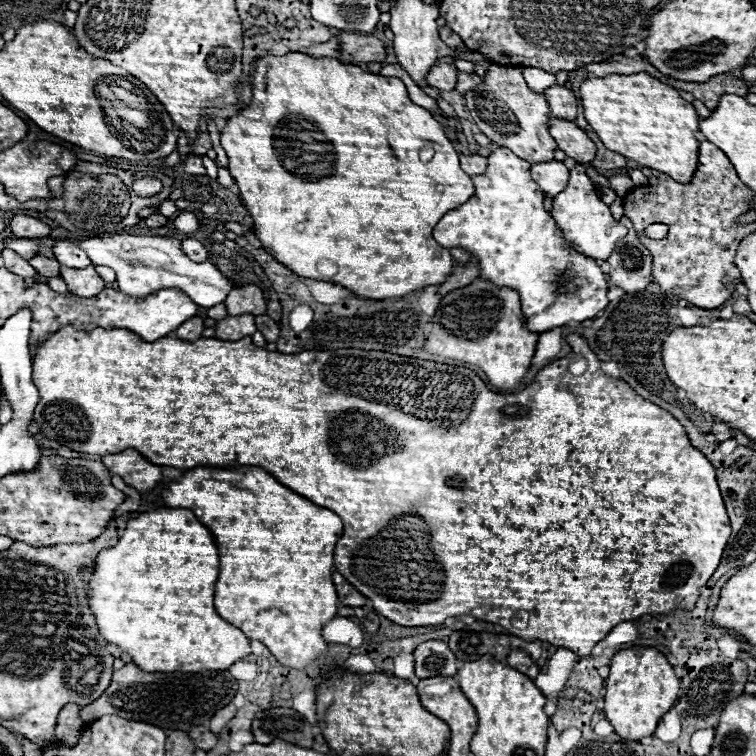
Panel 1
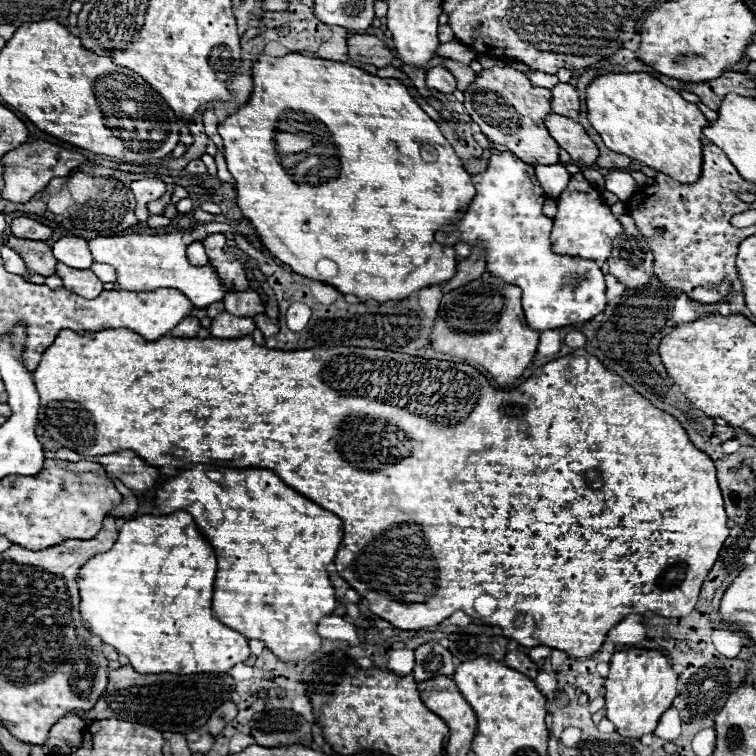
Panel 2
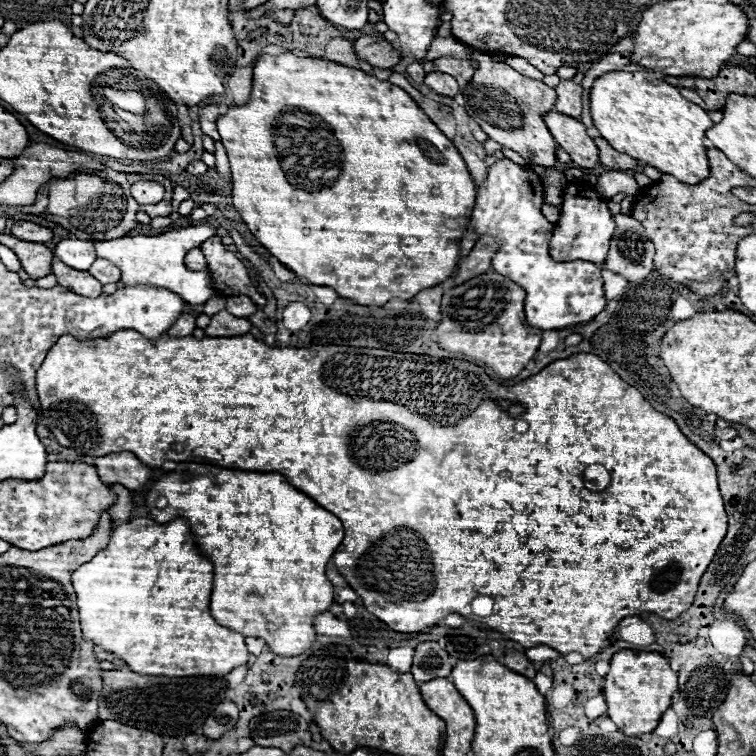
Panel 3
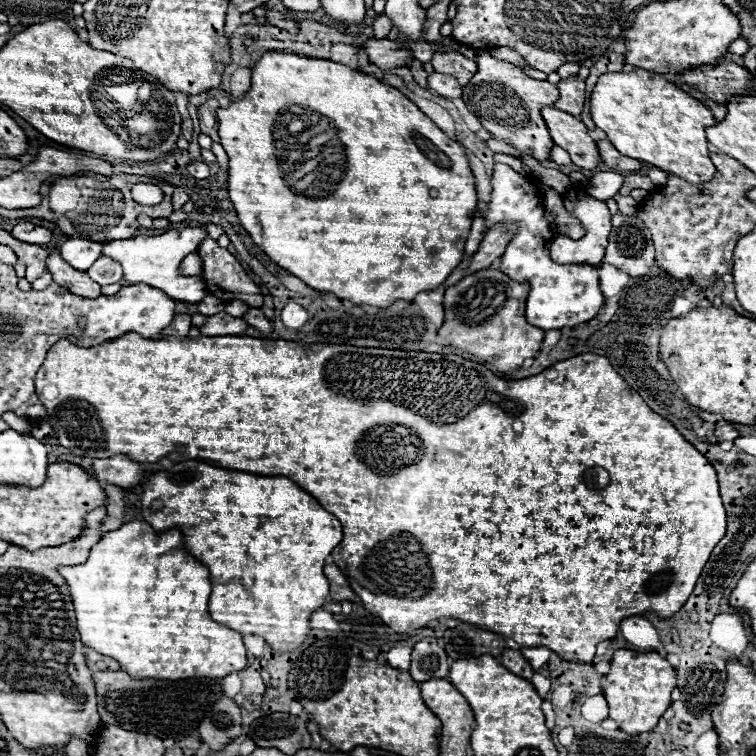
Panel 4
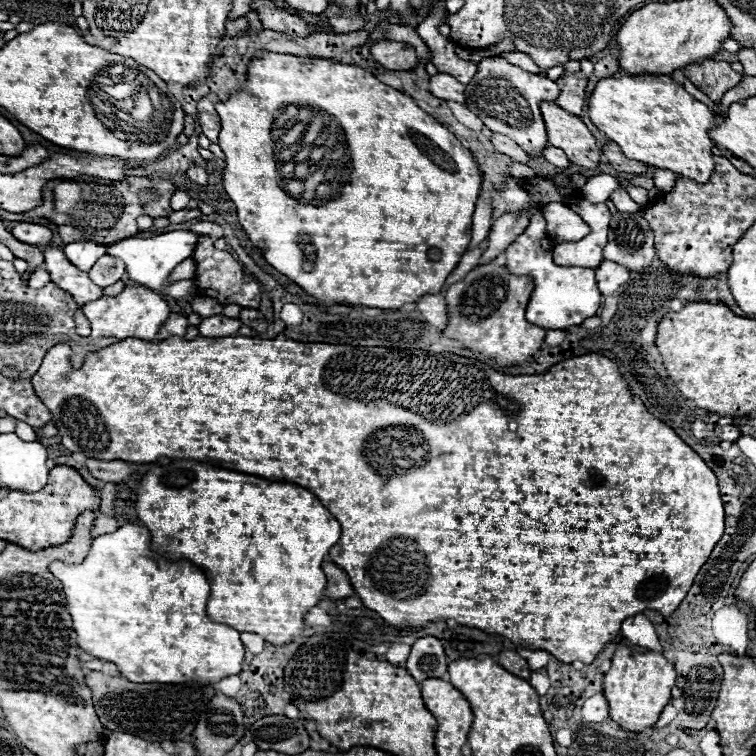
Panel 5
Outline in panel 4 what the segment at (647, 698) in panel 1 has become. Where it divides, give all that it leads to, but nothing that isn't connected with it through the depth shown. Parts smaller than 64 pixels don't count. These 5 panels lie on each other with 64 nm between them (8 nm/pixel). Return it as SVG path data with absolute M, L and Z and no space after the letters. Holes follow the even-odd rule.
M616 650L610 672L602 678L602 694L610 706L610 718L626 734L642 734L656 728L670 706L670 692L676 688L676 672L658 652L640 654L634 650Z

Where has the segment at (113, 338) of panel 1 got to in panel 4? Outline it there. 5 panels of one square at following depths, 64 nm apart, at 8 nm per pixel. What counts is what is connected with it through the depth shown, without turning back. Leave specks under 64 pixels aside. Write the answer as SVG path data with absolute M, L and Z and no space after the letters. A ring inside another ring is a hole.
M134 332L120 336L112 342L104 342L96 348L78 348L68 340L58 340L58 344L54 344L54 348L50 348L50 352L46 354L44 364L40 366L36 378L36 394L40 398L40 402L46 406L48 418L44 422L48 422L58 440L60 446L80 454L80 456L90 456L90 458L110 458L116 454L126 454L130 456L130 460L134 462L158 462L162 458L168 458L172 462L184 462L184 460L200 460L200 462L208 462L208 464L216 464L220 468L228 468L228 470L240 470L240 472L250 472L250 474L258 474L258 476L286 476L292 482L296 482L300 488L304 488L308 494L312 494L330 514L334 514L344 528L344 538L342 542L334 548L332 552L332 560L334 564L344 572L344 576L348 578L352 590L360 596L362 604L366 610L378 614L382 618L384 624L388 624L392 630L396 632L412 632L418 628L424 628L428 622L438 620L438 618L456 618L460 622L468 622L468 624L476 624L476 626L484 626L490 632L502 634L506 638L512 638L514 642L518 642L522 648L538 648L544 646L552 652L556 652L562 660L572 660L578 658L580 662L592 662L592 658L596 656L596 646L604 640L612 640L620 628L620 622L628 616L636 616L642 612L656 612L662 618L670 618L672 614L676 614L682 604L688 600L688 596L694 590L694 584L704 568L704 564L708 562L714 546L722 540L722 536L726 534L726 512L718 494L718 482L716 482L716 472L710 466L710 462L690 444L682 438L682 434L662 416L654 414L646 402L622 380L622 376L618 376L618 372L614 372L612 364L604 358L604 356L594 356L594 354L580 354L562 362L552 364L550 368L546 368L544 372L536 374L536 376L528 376L522 380L504 380L494 376L492 370L488 370L486 366L472 362L472 360L464 360L462 356L456 354L432 354L432 352L402 352L402 350L384 350L384 348L358 348L358 346L320 346L320 344L298 344L298 342L288 342L288 340L260 340L260 338L250 338L250 336L198 336L198 338L176 338L170 336L166 340L146 340ZM520 420L524 424L522 432L512 432L512 422ZM418 440L420 442L420 456L416 456L416 452L412 452L412 442ZM600 466L610 474L610 484L600 490L600 492L590 492L586 490L584 484L584 472L588 468Z

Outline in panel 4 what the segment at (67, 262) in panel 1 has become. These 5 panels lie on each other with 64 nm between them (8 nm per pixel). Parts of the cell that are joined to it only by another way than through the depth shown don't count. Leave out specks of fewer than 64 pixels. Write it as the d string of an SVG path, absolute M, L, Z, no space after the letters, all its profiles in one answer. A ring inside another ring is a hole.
M66 240L60 248L62 258L76 270L86 272L100 256L102 256L102 244L90 242L90 240Z

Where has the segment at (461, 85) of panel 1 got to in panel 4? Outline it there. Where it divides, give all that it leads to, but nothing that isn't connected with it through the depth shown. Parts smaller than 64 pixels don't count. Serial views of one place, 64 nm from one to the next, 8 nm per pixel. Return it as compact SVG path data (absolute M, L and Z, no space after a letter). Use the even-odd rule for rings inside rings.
M450 48L436 50L434 58L432 58L432 66L434 66L434 72L450 74L462 86L466 86L470 82L470 78L474 76L474 72L476 72L476 62L474 60L468 60L466 56L458 54L458 52L450 50Z

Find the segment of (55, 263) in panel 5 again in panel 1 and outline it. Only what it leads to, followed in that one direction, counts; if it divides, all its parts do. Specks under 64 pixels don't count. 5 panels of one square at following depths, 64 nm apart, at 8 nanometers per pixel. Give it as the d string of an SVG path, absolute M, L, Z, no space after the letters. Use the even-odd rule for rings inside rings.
M60 266L60 278L66 282L72 294L82 298L94 298L104 290L104 280L96 274L94 266L82 270Z

